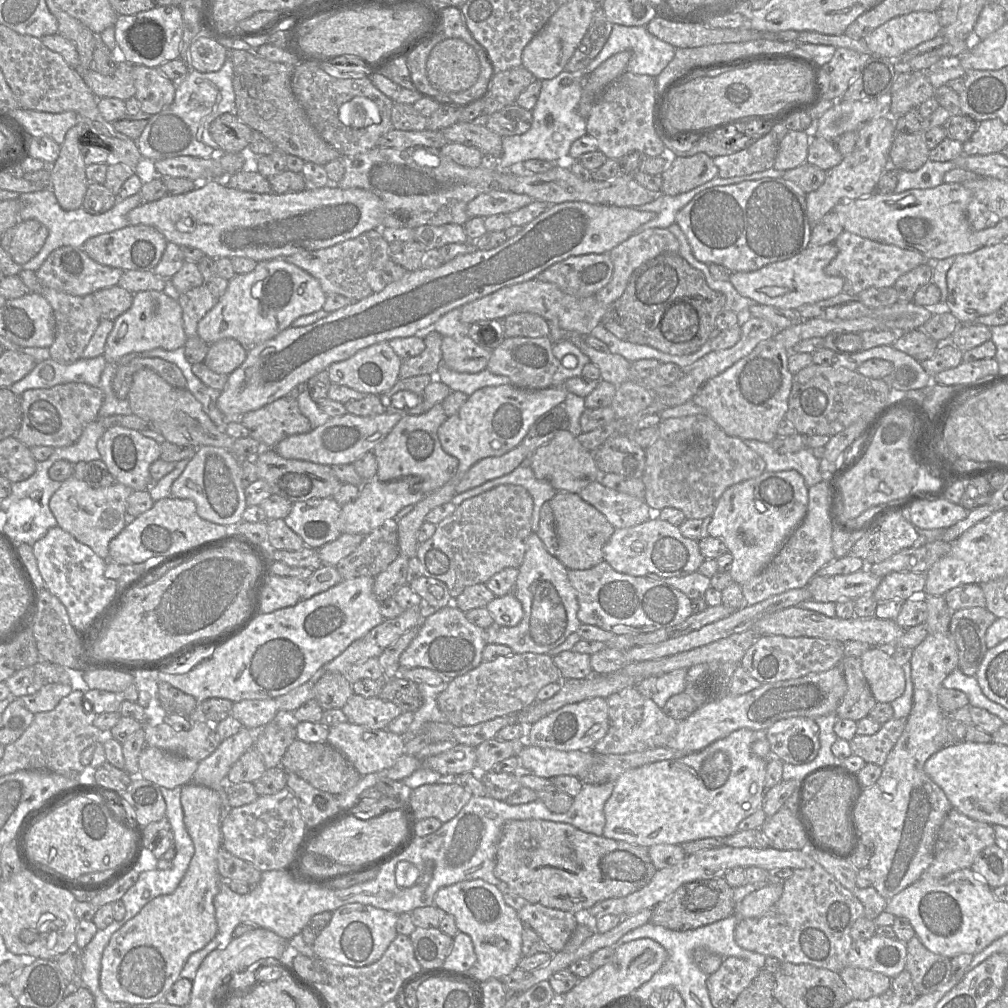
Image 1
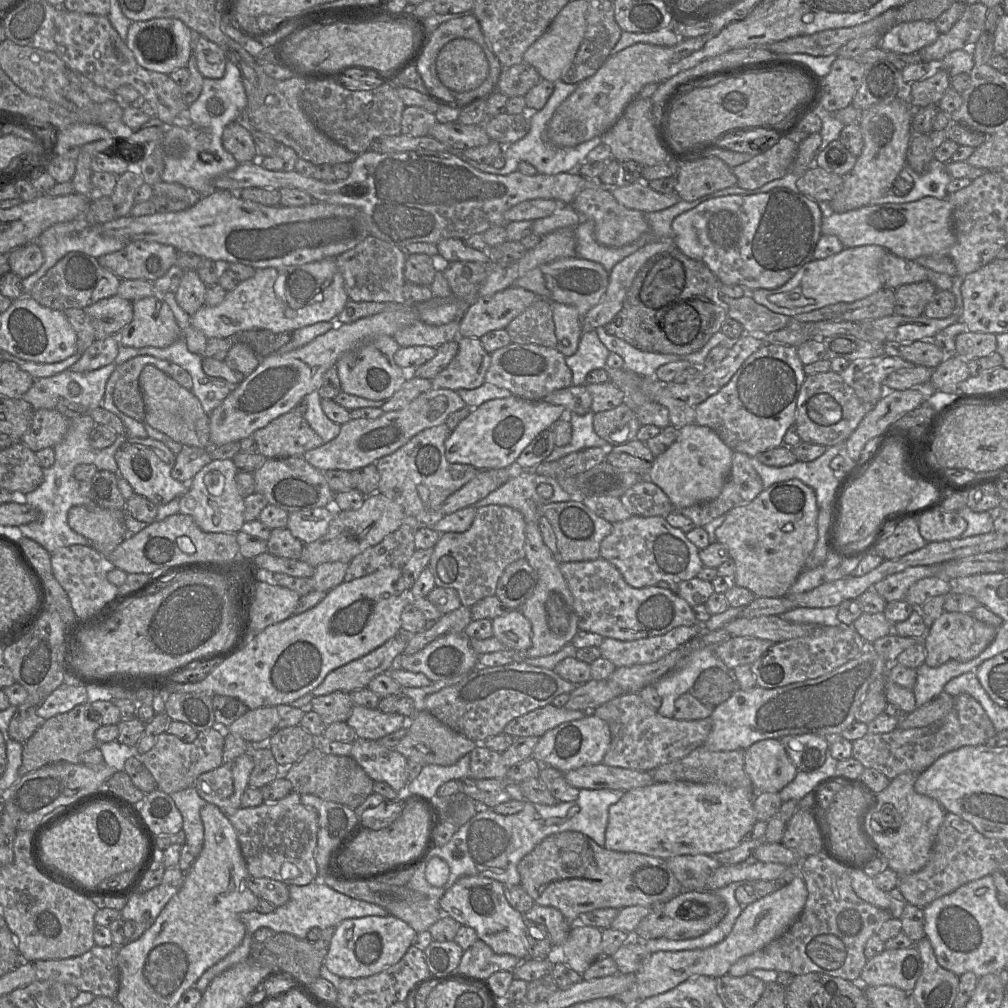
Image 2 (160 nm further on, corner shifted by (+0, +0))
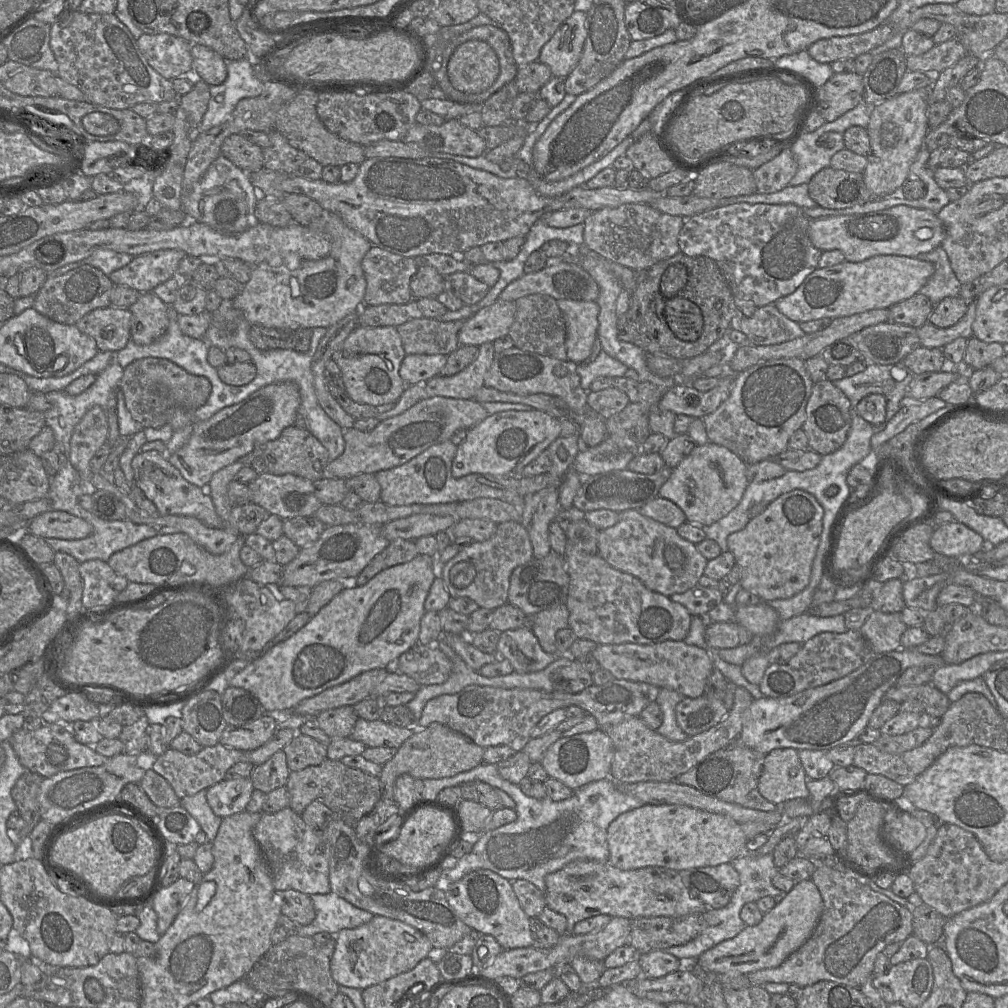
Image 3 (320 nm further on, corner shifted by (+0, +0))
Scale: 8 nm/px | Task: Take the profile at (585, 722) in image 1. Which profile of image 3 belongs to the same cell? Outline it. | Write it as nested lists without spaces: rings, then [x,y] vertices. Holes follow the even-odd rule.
[[[601,729],[588,733],[564,736],[545,752],[541,764],[549,777],[555,778],[573,791],[593,781],[610,778],[614,757],[611,738]]]

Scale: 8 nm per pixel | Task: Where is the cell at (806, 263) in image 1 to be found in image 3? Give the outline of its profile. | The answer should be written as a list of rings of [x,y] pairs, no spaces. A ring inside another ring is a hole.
[[[878,255],[858,263],[844,261],[815,269],[793,293],[778,299],[774,305],[795,322],[834,319],[873,309],[889,309],[919,293],[934,271],[931,262],[897,255]]]

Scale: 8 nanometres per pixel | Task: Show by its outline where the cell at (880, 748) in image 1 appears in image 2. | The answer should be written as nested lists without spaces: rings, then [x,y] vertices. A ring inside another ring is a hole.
[[[969,694],[954,697],[952,709],[940,720],[919,728],[894,730],[880,734],[866,734],[852,741],[852,757],[864,768],[882,772],[890,780],[900,774],[920,774],[942,755],[963,746],[984,745],[997,731],[982,705]]]

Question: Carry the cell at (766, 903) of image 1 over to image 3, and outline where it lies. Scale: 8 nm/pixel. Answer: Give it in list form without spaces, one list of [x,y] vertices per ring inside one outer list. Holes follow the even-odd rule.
[[[811,880],[795,883],[774,908],[764,914],[759,924],[746,926],[737,936],[702,953],[695,962],[718,975],[747,975],[753,971],[775,968],[799,949],[814,932],[823,912],[823,900]]]

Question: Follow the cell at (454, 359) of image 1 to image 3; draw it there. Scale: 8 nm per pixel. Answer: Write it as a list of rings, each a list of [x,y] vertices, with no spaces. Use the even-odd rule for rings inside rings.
[[[491,342],[484,343],[478,348],[479,353],[475,361],[461,372],[452,376],[438,375],[426,381],[426,397],[473,399],[476,392],[484,386],[486,374],[496,354]]]

